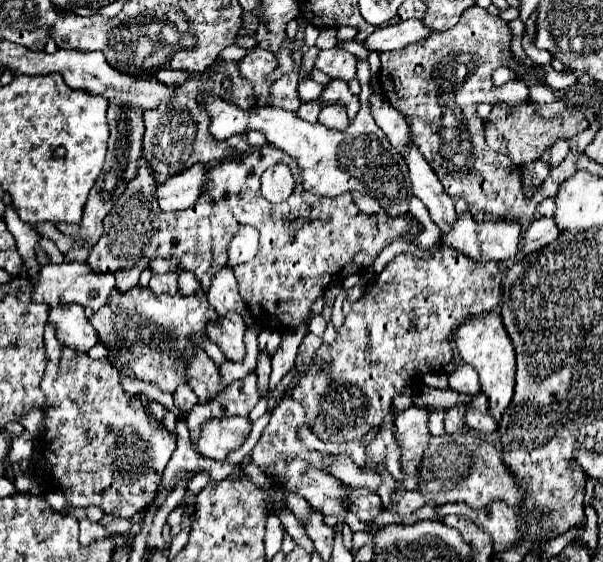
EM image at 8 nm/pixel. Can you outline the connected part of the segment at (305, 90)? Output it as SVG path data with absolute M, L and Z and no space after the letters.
M299 68L299 92L301 92L301 100L307 102L307 100L317 100L317 94L321 94L321 84L317 84L311 76L303 74L303 70Z

